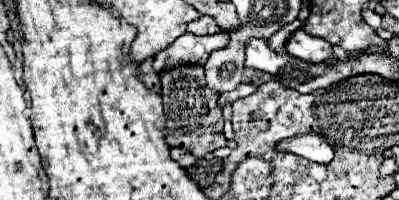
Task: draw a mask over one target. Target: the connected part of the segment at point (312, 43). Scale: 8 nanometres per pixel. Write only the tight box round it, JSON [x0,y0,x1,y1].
[285,28,331,64]

